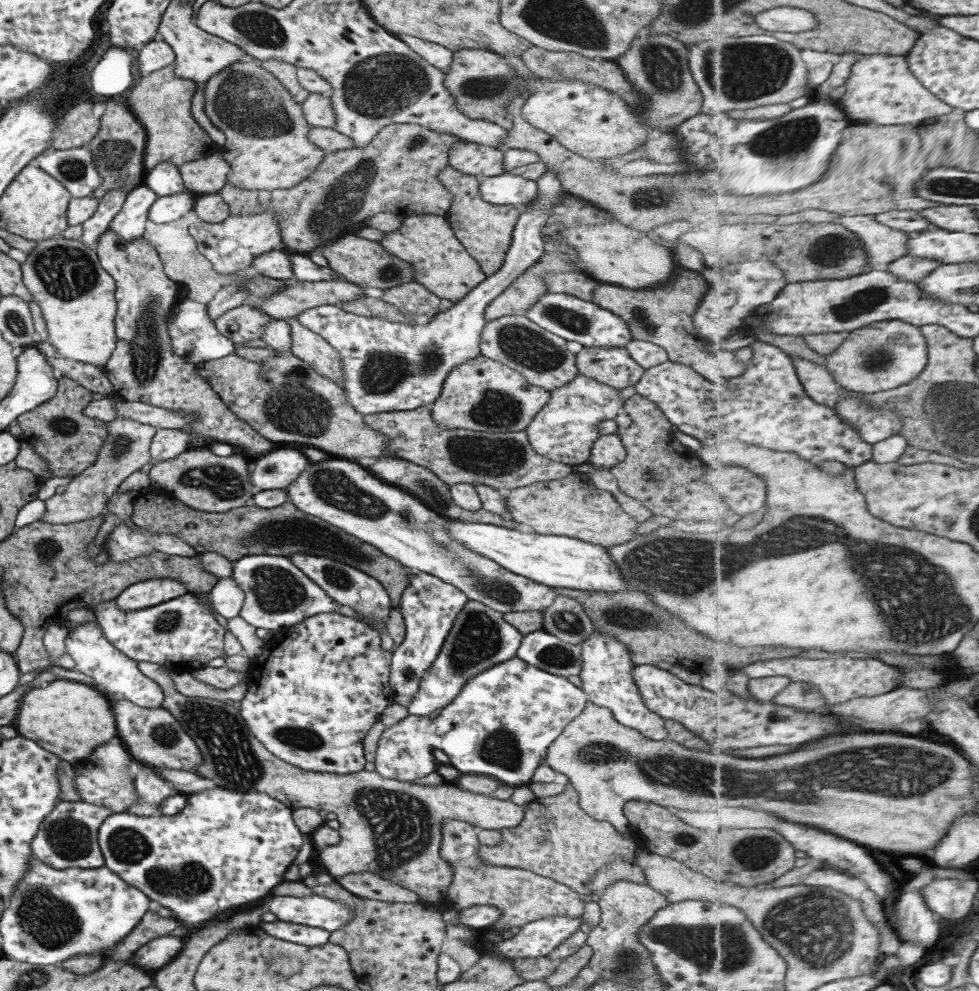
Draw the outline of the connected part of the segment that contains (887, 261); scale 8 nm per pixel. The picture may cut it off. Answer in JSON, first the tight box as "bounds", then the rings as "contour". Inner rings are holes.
{"bounds":[840,215,911,271],"contour":[[[875,215],[841,216],[840,222],[861,238],[865,250],[869,252],[870,271],[888,271],[893,262],[909,251],[907,241],[911,239],[911,234],[881,224]]]}

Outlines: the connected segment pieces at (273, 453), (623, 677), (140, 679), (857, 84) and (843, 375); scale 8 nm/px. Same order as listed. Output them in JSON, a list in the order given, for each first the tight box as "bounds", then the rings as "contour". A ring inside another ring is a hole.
[{"bounds":[250,444,309,490],"contour":[[[276,444],[267,454],[251,460],[250,483],[260,490],[285,489],[309,462],[303,451]]]},{"bounds":[579,630,667,741],"contour":[[[592,630],[589,637],[579,642],[581,651],[580,689],[585,693],[586,700],[593,704],[605,707],[611,711],[612,717],[621,724],[637,730],[645,738],[659,741],[667,738],[667,731],[663,728],[664,720],[655,712],[645,708],[643,698],[637,692],[637,686],[631,680],[631,667],[633,662],[629,660],[629,650],[625,644],[621,644],[617,638],[611,638],[607,634],[601,634]]]},{"bounds":[63,622,163,708],"contour":[[[85,622],[85,624],[79,624],[79,626],[71,628],[65,634],[63,643],[65,643],[65,652],[75,662],[73,669],[92,678],[98,691],[122,694],[125,700],[143,708],[161,707],[163,702],[161,687],[157,686],[156,682],[147,678],[137,668],[137,661],[127,658],[125,654],[113,648],[105,640],[105,636],[101,634],[101,628],[99,628],[97,622]]]},{"bounds":[838,54,954,126],"contour":[[[888,54],[861,55],[853,63],[851,75],[843,96],[838,103],[850,118],[865,118],[877,125],[920,126],[924,121],[951,114],[954,106],[949,106],[943,99],[937,98],[919,77],[909,69],[906,56]]]},{"bounds":[826,319,930,394],"contour":[[[901,319],[873,323],[849,333],[849,338],[826,360],[840,386],[856,393],[875,394],[908,385],[924,372],[930,358],[921,327]]]}]

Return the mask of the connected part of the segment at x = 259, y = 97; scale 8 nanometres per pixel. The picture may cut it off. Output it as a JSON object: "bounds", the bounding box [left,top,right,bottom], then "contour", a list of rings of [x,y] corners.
{"bounds":[204,58,325,190],"contour":[[[248,58],[241,62],[233,62],[231,66],[215,73],[204,84],[204,98],[205,116],[225,136],[220,152],[223,160],[229,164],[226,183],[231,186],[243,190],[288,189],[309,176],[325,155],[321,148],[317,148],[307,138],[310,126],[301,114],[300,104],[293,101],[289,91],[270,72],[260,68],[259,62],[255,60]]]}

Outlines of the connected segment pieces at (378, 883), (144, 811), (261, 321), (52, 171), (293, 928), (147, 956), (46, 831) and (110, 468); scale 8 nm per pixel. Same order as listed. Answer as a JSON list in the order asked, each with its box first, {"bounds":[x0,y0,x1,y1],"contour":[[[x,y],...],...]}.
[{"bounds":[334,872,419,903],"contour":[[[369,872],[357,873],[337,877],[334,880],[341,888],[356,897],[400,903],[415,903],[419,900],[414,892],[389,883],[375,874],[369,874]]]},{"bounds":[125,764,169,817],"contour":[[[138,764],[138,774],[132,781],[135,801],[132,806],[125,810],[125,813],[136,815],[137,817],[151,817],[159,815],[161,802],[169,795],[169,788],[157,772],[153,773],[151,766]]]},{"bounds":[212,303,273,345],"contour":[[[247,303],[241,308],[227,310],[212,324],[215,330],[231,343],[241,345],[260,339],[263,326],[266,326],[271,319],[273,318],[258,312]]]},{"bounds":[34,144,101,198],"contour":[[[87,144],[71,150],[43,150],[34,160],[37,167],[65,187],[70,198],[90,196],[101,186],[101,178],[93,166]]]},{"bounds":[257,922,329,946],"contour":[[[263,922],[257,924],[265,934],[279,940],[293,942],[298,945],[319,946],[328,941],[329,933],[320,928],[295,924],[292,922]]]},{"bounds":[131,932,185,972],"contour":[[[180,932],[169,934],[159,938],[152,938],[145,942],[134,952],[131,958],[133,965],[141,967],[147,972],[154,972],[161,968],[166,962],[173,960],[177,953],[181,952],[181,947],[185,943],[185,936],[180,936]]]},{"bounds":[31,800,112,870],"contour":[[[57,800],[55,808],[44,820],[41,820],[37,834],[31,840],[31,854],[35,859],[53,867],[65,870],[69,867],[79,869],[96,869],[104,866],[104,860],[98,847],[97,833],[101,822],[112,814],[109,808],[86,804],[85,802],[68,802]]]},{"bounds":[39,418,156,524],"contour":[[[115,418],[106,422],[107,434],[93,464],[72,478],[61,494],[53,494],[44,500],[45,512],[39,521],[49,524],[71,524],[95,518],[106,511],[107,498],[129,474],[149,462],[149,446],[156,429],[131,418]]]}]

